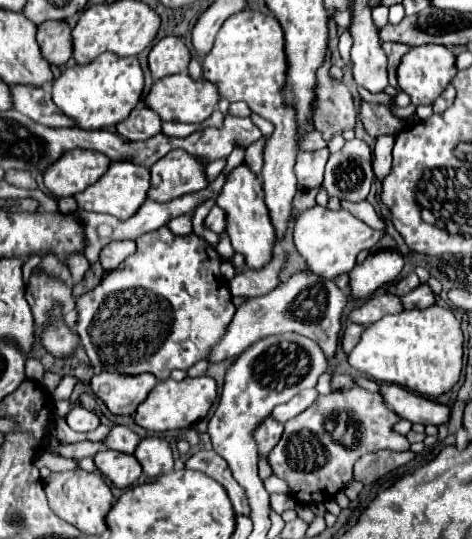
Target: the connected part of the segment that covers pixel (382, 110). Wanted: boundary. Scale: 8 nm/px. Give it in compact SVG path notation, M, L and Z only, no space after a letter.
M390 98L390 104L376 104L376 102L364 102L360 100L360 108L358 108L358 118L364 124L364 130L372 136L378 138L382 134L392 134L396 136L398 130L404 128L404 120L398 118L392 108L394 108L394 100Z

